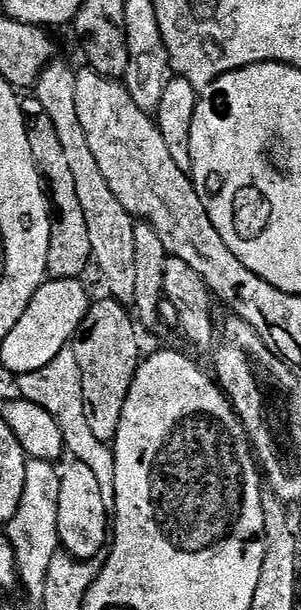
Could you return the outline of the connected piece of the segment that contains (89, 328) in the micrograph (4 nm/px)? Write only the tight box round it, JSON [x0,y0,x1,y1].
[74,297,141,435]

